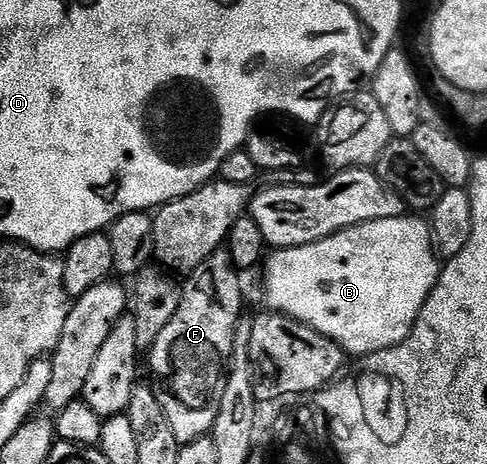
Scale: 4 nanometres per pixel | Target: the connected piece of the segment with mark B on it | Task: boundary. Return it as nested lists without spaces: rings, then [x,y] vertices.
[[[404,217],[401,219],[386,219],[385,221],[369,221],[368,223],[357,225],[356,227],[350,227],[344,231],[338,231],[336,235],[330,235],[316,243],[301,245],[300,247],[285,247],[276,250],[272,255],[275,256],[273,256],[272,259],[270,256],[270,258],[266,260],[265,268],[267,267],[267,276],[263,279],[263,291],[267,294],[266,306],[278,314],[288,315],[297,321],[301,321],[305,325],[309,325],[317,333],[321,333],[325,337],[332,339],[336,345],[343,348],[348,356],[359,355],[358,357],[376,355],[379,351],[384,351],[390,347],[396,347],[398,343],[404,343],[409,337],[409,333],[413,329],[413,325],[417,321],[421,309],[425,305],[429,293],[433,293],[433,289],[439,280],[439,272],[441,270],[441,260],[439,256],[436,255],[435,247],[431,243],[431,228],[428,220],[423,217]]]

